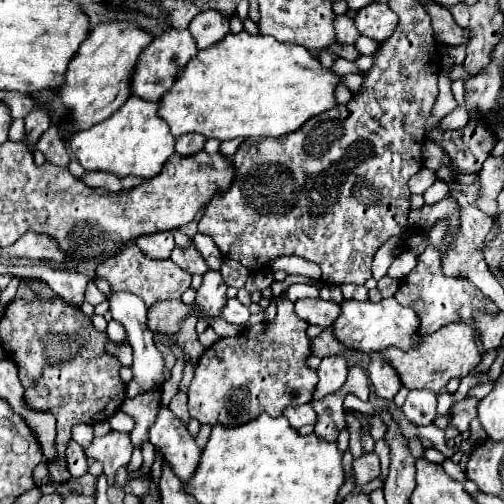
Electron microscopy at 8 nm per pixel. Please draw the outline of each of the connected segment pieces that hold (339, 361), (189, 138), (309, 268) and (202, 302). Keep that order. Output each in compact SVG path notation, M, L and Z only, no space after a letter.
M327 356L317 368L317 374L319 374L319 382L315 386L313 400L321 400L323 396L333 394L343 386L347 378L347 362L345 358L339 356Z
M183 134L177 138L177 144L175 144L175 150L177 154L181 156L191 156L191 154L197 154L203 150L203 144L205 144L205 136L203 134Z
M281 256L271 262L271 270L285 270L287 274L301 274L311 280L321 280L319 264L303 260L299 256Z
M207 270L203 274L201 286L197 288L197 300L195 302L197 302L197 306L201 306L209 314L209 318L217 318L221 314L221 308L227 302L225 290L227 290L227 284L223 282L221 272Z

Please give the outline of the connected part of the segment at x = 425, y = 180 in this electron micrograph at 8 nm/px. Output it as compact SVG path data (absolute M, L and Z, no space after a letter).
M421 168L411 180L409 180L409 190L412 194L423 194L429 186L433 186L437 182L437 176L433 170Z

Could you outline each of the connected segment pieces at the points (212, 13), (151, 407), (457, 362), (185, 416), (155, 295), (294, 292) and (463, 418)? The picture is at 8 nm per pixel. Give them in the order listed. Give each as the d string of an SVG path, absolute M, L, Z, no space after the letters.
M205 10L193 18L189 30L197 40L199 50L205 50L229 34L229 18L219 10Z
M139 394L137 398L125 400L121 404L121 410L129 416L135 418L135 428L131 432L131 442L133 444L141 444L143 440L147 440L147 432L153 424L153 418L157 418L157 406L159 406L161 394Z
M461 322L447 324L441 330L425 336L423 342L419 344L419 348L413 348L409 352L391 348L391 350L385 350L383 354L399 372L403 386L407 386L409 390L427 388L427 390L433 390L433 392L443 390L451 378L467 376L471 370L475 370L479 366L481 356L483 356L477 348L473 326L461 324Z
M177 392L177 396L171 400L169 404L169 410L181 420L183 426L189 424L191 416L189 416L189 410L187 410L187 394L185 392Z
M129 244L125 246L117 256L105 260L97 266L97 274L103 276L113 290L127 290L137 294L147 306L151 306L157 300L173 300L181 298L181 294L191 286L191 274L181 270L171 260L153 260L141 254L139 246Z
M293 284L293 286L285 292L285 298L291 300L291 302L303 298L316 299L319 298L319 289L316 286L309 284Z
M465 398L461 402L455 402L449 408L449 414L451 414L449 426L455 426L459 432L469 430L471 420L477 416L477 404L479 404L477 398Z

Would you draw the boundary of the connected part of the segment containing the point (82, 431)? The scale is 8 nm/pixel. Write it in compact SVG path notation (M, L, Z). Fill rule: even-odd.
M78 424L74 426L71 432L71 438L77 444L81 444L83 448L87 448L94 438L92 425Z

